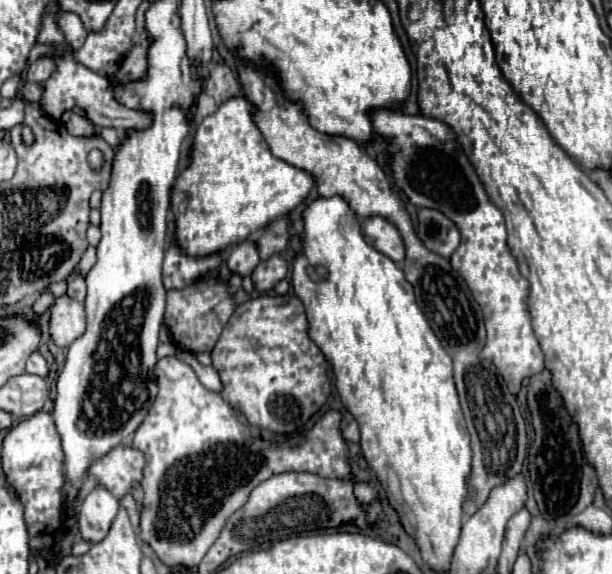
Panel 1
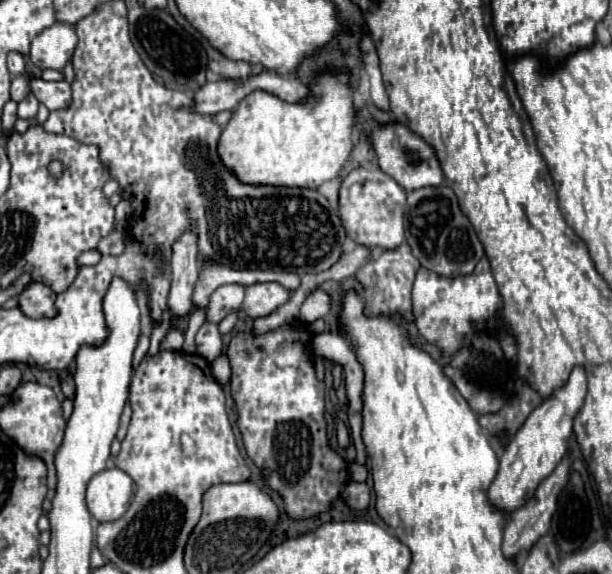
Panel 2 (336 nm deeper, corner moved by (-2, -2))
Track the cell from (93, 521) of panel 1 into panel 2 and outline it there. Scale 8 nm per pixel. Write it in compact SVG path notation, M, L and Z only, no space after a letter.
M119 468L95 474L87 486L87 508L99 520L117 520L127 510L133 494L133 480Z

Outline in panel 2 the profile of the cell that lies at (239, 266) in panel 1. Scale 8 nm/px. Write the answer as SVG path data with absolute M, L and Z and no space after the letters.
M227 284L219 286L211 296L209 296L209 310L219 310L219 322L241 308L243 302L243 286L239 284Z

